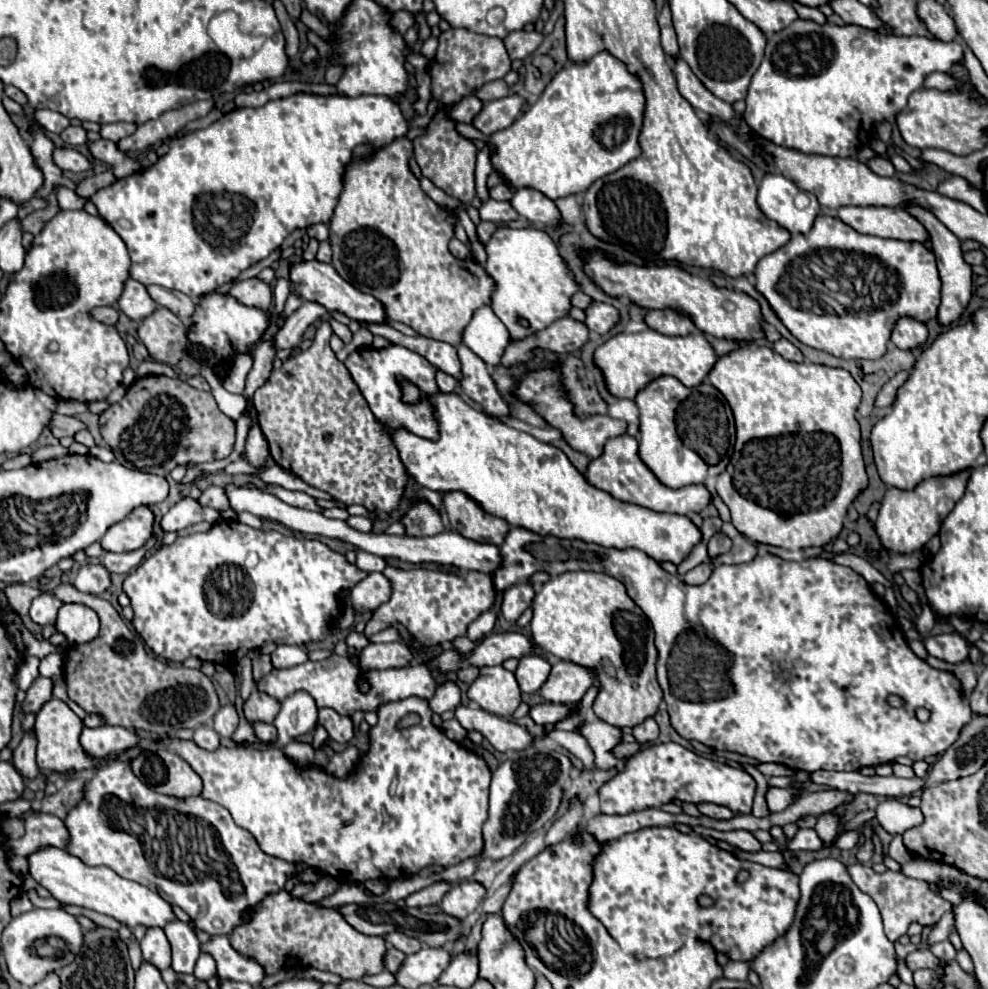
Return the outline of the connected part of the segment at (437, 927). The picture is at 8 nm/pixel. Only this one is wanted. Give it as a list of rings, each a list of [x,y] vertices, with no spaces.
[[[369,903],[369,905],[341,905],[337,911],[343,915],[343,919],[357,931],[365,935],[387,935],[391,931],[401,931],[407,933],[409,937],[415,937],[427,945],[445,945],[447,941],[455,941],[461,935],[469,933],[469,923],[467,921],[455,921],[453,917],[443,917],[443,913],[423,913],[419,909],[411,907],[397,907],[395,903]]]

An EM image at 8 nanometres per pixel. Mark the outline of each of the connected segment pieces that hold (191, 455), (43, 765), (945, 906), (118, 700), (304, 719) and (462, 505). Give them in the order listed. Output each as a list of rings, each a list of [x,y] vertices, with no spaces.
[[[165,375],[139,377],[119,403],[101,413],[99,425],[121,465],[159,475],[167,475],[183,463],[197,465],[225,459],[235,445],[235,423],[219,411],[213,395]]]
[[[51,699],[47,705],[43,705],[43,709],[37,713],[37,719],[35,719],[35,735],[37,735],[37,765],[39,769],[49,769],[49,771],[57,771],[57,773],[65,773],[65,775],[71,775],[71,773],[79,773],[79,771],[85,771],[85,769],[95,769],[95,767],[101,767],[103,763],[107,761],[129,761],[131,757],[137,757],[141,753],[156,753],[159,744],[153,741],[148,750],[145,749],[128,749],[119,753],[119,755],[107,755],[103,759],[95,759],[91,755],[85,753],[85,749],[81,747],[79,743],[79,735],[83,731],[83,723],[81,719],[69,709],[69,705],[61,699]]]
[[[861,863],[850,865],[847,870],[853,883],[877,903],[881,917],[883,917],[883,925],[885,925],[885,935],[891,941],[897,941],[901,935],[905,935],[909,923],[917,921],[923,927],[927,927],[927,925],[937,923],[941,919],[941,915],[945,911],[949,911],[949,901],[931,893],[927,883],[923,880],[906,877],[901,872],[888,869],[883,873],[876,873],[872,867]]]
[[[59,585],[55,593],[63,603],[81,603],[91,607],[101,619],[101,633],[91,645],[71,645],[65,651],[67,697],[87,713],[101,713],[107,725],[139,729],[151,735],[163,735],[177,729],[195,729],[209,723],[219,709],[215,687],[199,669],[175,667],[155,659],[145,651],[143,639],[129,631],[113,605],[95,595],[79,593],[73,585]]]
[[[293,693],[291,697],[281,701],[281,711],[275,719],[277,727],[277,741],[275,743],[250,743],[244,741],[241,746],[259,749],[271,749],[279,747],[283,749],[287,743],[291,743],[295,737],[301,737],[309,733],[317,725],[317,705],[309,693]]]
[[[445,493],[443,509],[451,529],[459,531],[467,539],[501,545],[507,535],[507,521],[483,513],[483,509],[479,509],[479,505],[475,505],[475,501],[469,497],[463,497],[463,493]]]

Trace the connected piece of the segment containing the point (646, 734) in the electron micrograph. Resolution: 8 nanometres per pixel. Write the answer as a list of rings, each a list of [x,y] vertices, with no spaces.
[[[649,717],[643,723],[639,723],[637,727],[633,727],[633,735],[641,745],[647,745],[647,743],[651,743],[651,741],[655,741],[659,737],[659,727],[657,727],[655,719]]]

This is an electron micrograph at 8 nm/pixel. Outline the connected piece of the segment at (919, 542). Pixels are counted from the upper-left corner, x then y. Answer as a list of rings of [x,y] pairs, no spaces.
[[[965,469],[955,475],[947,477],[931,477],[923,479],[915,485],[915,489],[897,489],[889,487],[879,509],[879,517],[875,521],[875,531],[881,539],[881,545],[887,547],[893,553],[911,553],[915,549],[921,549],[933,535],[937,535],[939,525],[943,523],[943,517],[951,513],[959,497],[965,493],[965,485],[971,471]]]

